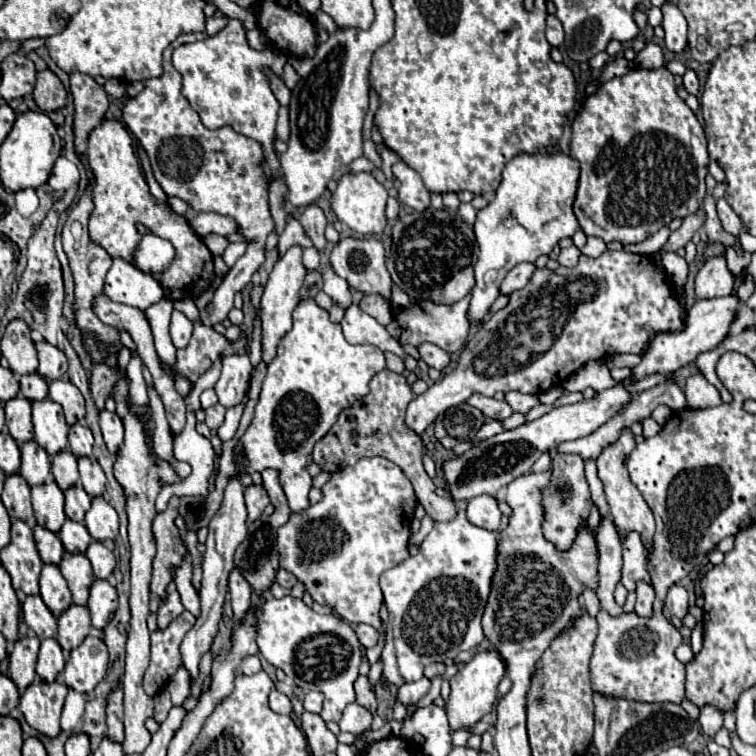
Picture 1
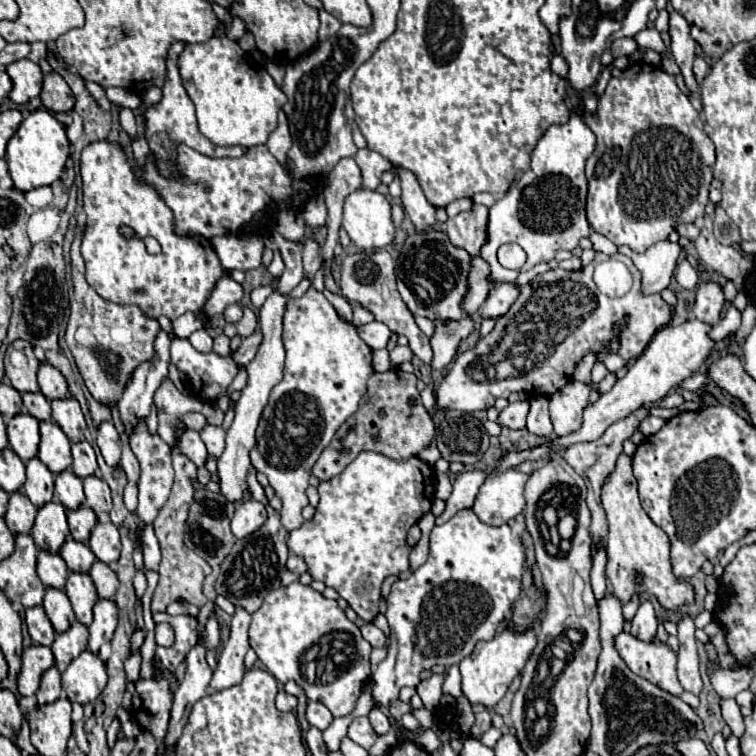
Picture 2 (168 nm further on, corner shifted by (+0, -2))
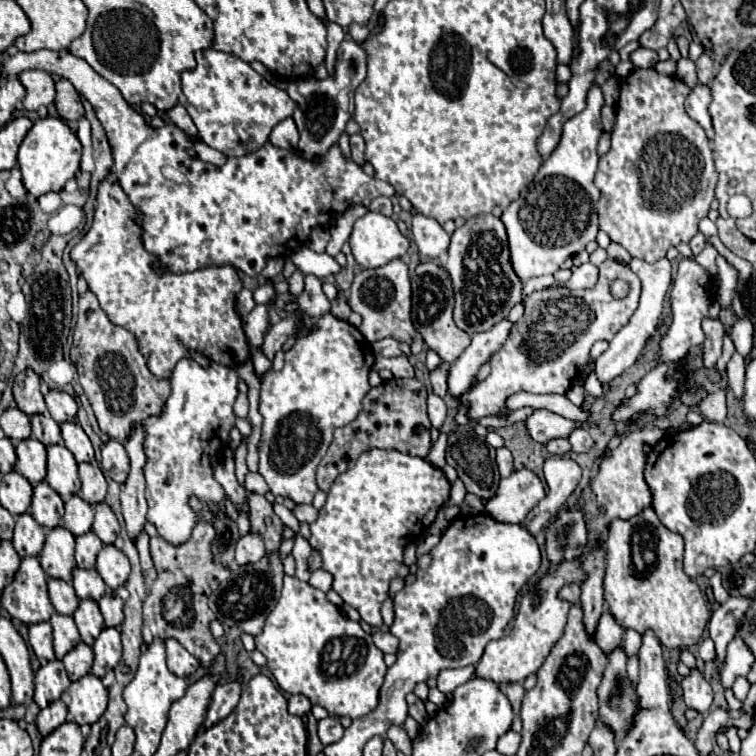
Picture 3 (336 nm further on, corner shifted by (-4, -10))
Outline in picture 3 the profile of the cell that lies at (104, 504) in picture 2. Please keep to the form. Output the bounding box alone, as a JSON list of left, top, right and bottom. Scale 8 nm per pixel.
[92,502,120,544]

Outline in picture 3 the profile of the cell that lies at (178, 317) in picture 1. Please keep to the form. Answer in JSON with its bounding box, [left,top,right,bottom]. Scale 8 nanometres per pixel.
[144,358,238,544]

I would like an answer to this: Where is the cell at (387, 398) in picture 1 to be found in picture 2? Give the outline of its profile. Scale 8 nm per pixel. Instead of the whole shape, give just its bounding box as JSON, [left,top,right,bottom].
[312,370,436,482]

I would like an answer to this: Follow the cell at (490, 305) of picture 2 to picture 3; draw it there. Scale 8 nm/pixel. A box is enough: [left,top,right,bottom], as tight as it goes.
[448,318,512,396]

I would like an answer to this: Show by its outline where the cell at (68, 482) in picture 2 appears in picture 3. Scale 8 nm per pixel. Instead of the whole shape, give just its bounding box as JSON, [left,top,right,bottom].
[62,494,94,536]

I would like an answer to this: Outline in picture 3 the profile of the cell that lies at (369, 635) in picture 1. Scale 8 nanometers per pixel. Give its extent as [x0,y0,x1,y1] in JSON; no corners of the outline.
[372,630,398,652]

